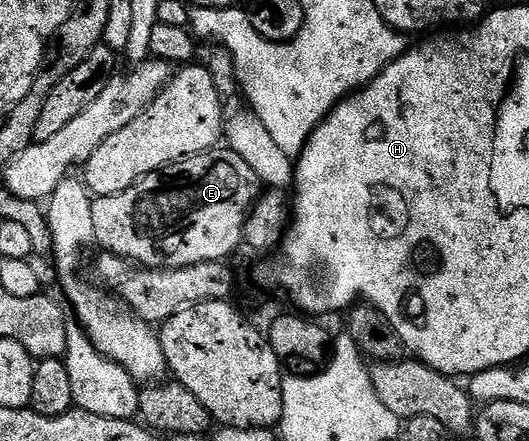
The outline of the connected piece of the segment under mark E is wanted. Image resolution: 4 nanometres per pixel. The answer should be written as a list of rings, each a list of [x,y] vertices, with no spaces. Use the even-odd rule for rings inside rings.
[[[216,147],[206,153],[198,153],[196,157],[176,161],[158,173],[148,173],[117,195],[95,197],[91,202],[95,240],[100,250],[144,265],[146,269],[181,269],[197,263],[226,262],[227,256],[243,245],[247,216],[260,196],[261,182],[253,167],[249,167],[249,163],[245,163],[245,159],[230,147]]]

